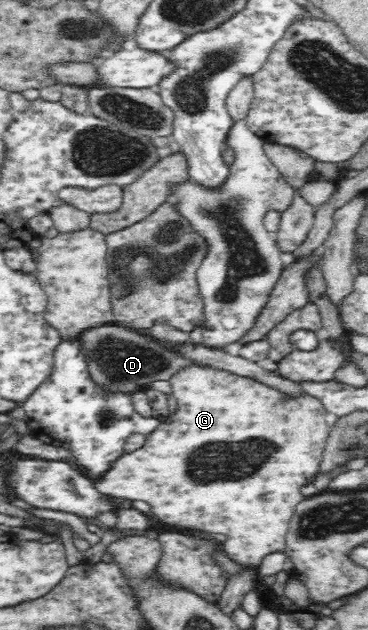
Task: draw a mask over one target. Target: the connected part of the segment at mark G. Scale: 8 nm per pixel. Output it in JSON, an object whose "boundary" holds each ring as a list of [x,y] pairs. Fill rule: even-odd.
{"boundary":[[[191,363],[183,365],[177,372],[168,378],[171,384],[171,394],[175,396],[178,407],[169,415],[170,419],[161,419],[159,426],[151,435],[147,436],[144,445],[114,460],[111,468],[106,473],[97,477],[95,488],[103,494],[115,496],[115,498],[127,498],[127,500],[143,500],[151,505],[153,512],[159,520],[166,524],[179,526],[179,528],[191,528],[203,530],[213,534],[225,534],[226,541],[224,551],[231,560],[234,560],[243,567],[259,568],[261,560],[271,554],[271,552],[286,552],[285,534],[289,528],[289,520],[295,507],[304,499],[300,488],[313,480],[317,472],[322,452],[329,436],[330,426],[327,424],[327,412],[324,404],[314,396],[307,393],[289,395],[289,393],[279,391],[278,388],[263,383],[263,381],[239,376],[232,372],[217,370],[208,366]]]}

